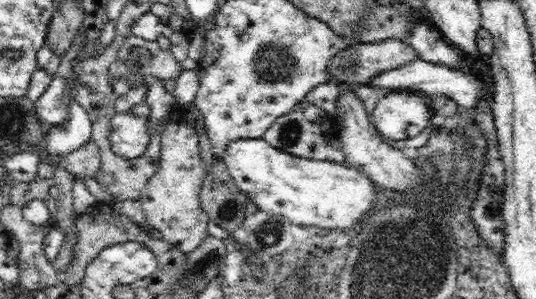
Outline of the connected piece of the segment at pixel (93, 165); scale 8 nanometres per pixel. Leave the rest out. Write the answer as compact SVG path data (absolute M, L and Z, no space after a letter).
M91 139L81 148L78 148L70 155L62 155L63 160L58 164L65 168L72 175L81 178L96 178L101 168L101 156L97 143Z

